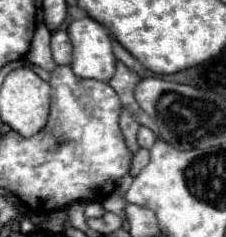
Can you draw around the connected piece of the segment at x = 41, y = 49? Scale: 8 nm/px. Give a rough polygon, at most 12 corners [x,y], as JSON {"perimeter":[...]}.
{"perimeter":[[37,26],[27,58],[31,64],[51,72],[57,64],[51,58],[51,32]]}

